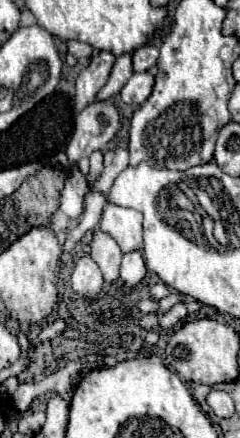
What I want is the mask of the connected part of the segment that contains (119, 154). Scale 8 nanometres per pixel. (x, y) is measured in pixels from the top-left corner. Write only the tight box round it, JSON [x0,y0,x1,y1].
[91,148,129,194]

